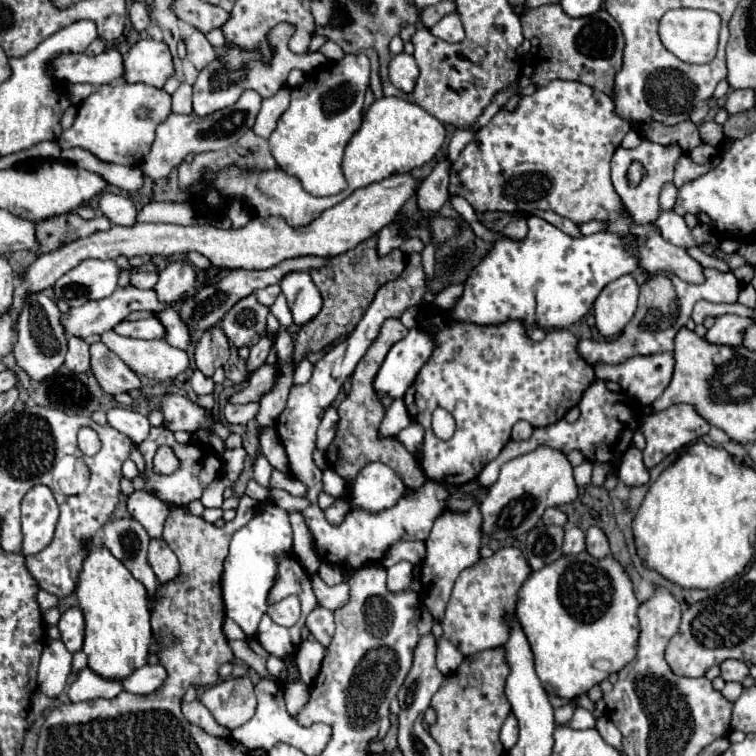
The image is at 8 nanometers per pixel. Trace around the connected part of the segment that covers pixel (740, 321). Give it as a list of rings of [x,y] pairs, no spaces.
[[[718,316],[714,326],[706,332],[706,340],[712,344],[726,344],[726,346],[740,346],[744,340],[746,328],[750,328],[754,322],[750,318],[738,318],[738,316]]]

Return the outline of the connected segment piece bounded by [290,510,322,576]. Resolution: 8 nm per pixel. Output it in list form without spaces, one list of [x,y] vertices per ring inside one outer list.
[[[298,510],[290,512],[290,524],[294,530],[294,558],[300,562],[300,566],[310,576],[316,576],[322,560],[318,558],[318,552],[314,550],[314,538],[310,534],[310,528],[306,526],[306,522]]]

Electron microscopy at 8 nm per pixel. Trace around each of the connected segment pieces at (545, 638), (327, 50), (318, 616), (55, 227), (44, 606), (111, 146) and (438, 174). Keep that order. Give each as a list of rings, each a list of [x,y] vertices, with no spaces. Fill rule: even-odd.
[[[580,552],[574,556],[562,556],[558,562],[544,566],[538,572],[532,572],[528,580],[522,584],[516,602],[516,618],[530,642],[534,654],[536,674],[548,694],[558,698],[578,698],[586,694],[592,686],[606,680],[612,672],[622,670],[634,654],[638,646],[638,600],[632,590],[632,582],[626,576],[624,568],[612,556],[592,558],[588,552]]]
[[[326,42],[322,48],[320,48],[320,52],[328,58],[328,60],[334,60],[334,62],[338,62],[338,60],[342,60],[346,54],[344,54],[344,50],[338,46],[338,44],[334,44],[334,42]]]
[[[322,606],[314,608],[308,618],[306,618],[306,628],[310,630],[310,634],[322,642],[324,646],[330,644],[332,636],[334,636],[334,614]]]
[[[76,212],[64,214],[64,216],[54,216],[54,218],[46,218],[42,222],[36,224],[36,238],[40,242],[40,252],[48,252],[48,250],[56,250],[62,244],[68,244],[76,238],[82,236],[90,236],[94,232],[100,230],[108,230],[108,218],[98,214],[92,220],[82,220]]]
[[[40,590],[38,592],[38,604],[40,604],[40,610],[46,612],[48,608],[52,608],[52,606],[58,604],[58,598],[54,598],[54,594],[50,594],[46,590]]]
[[[114,82],[98,86],[80,102],[74,126],[60,136],[60,148],[84,148],[108,164],[140,166],[154,142],[156,126],[172,114],[172,98],[166,90],[148,84]]]
[[[442,160],[432,170],[432,174],[420,184],[418,190],[418,210],[438,212],[448,200],[448,180],[450,180],[450,162]]]

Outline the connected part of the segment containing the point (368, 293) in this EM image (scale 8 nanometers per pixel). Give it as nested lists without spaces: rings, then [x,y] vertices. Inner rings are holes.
[[[372,236],[366,242],[358,244],[356,248],[352,248],[352,250],[340,254],[340,256],[330,258],[328,266],[310,272],[314,284],[318,286],[318,290],[322,294],[324,306],[312,322],[308,322],[306,326],[302,326],[298,330],[298,336],[296,336],[296,342],[294,342],[294,354],[292,354],[294,368],[308,352],[324,350],[334,340],[338,340],[342,336],[348,336],[356,328],[362,314],[366,312],[364,308],[368,308],[370,302],[374,300],[374,294],[378,292],[378,288],[402,274],[402,270],[406,266],[404,254],[400,250],[394,250],[388,256],[380,258],[378,252],[376,252],[376,242],[378,242],[378,238]]]

